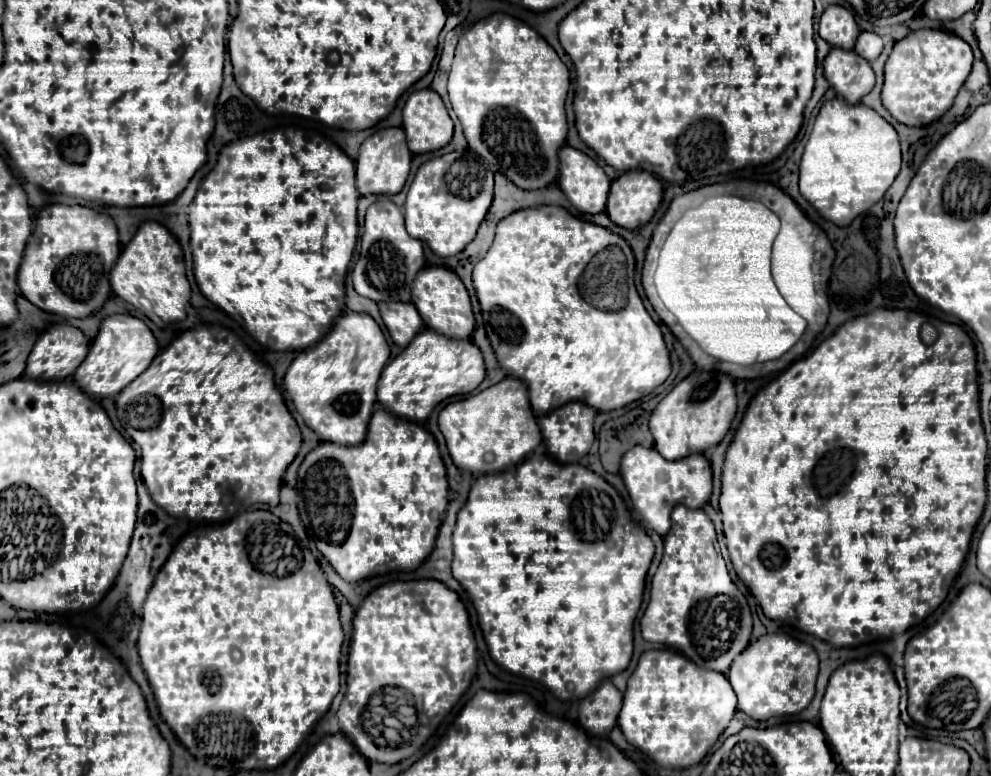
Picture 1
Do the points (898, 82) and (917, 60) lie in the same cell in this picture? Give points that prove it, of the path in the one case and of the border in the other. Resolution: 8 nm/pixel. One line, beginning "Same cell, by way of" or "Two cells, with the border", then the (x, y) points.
Same cell, by way of (904, 69)

